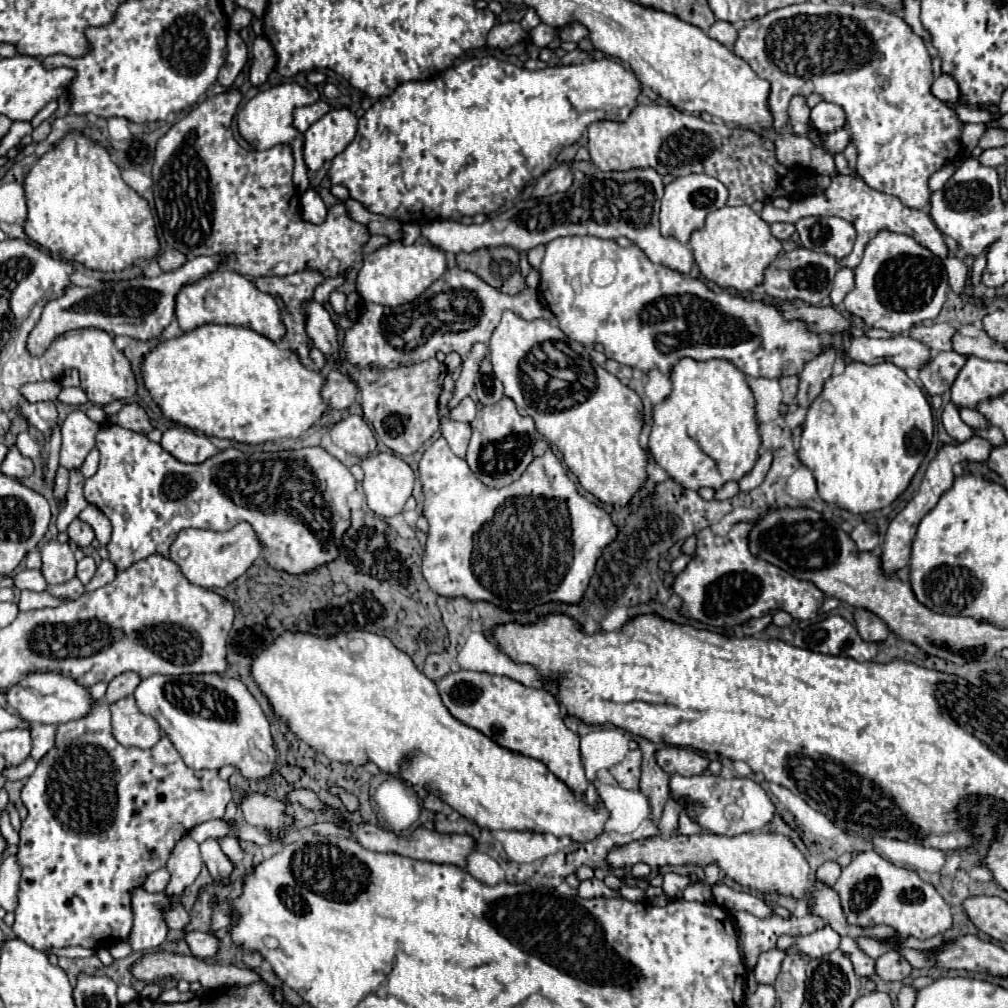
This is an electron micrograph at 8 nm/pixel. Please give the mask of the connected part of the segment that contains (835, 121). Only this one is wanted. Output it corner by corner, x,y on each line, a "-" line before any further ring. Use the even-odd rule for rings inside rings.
819,102
811,110
811,122
819,132
833,132
833,130
845,126
845,112
837,104

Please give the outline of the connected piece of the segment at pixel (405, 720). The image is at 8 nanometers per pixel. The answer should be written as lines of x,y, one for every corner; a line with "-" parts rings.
285,630
253,658
251,674
259,690
269,698
273,712
289,730
329,760
353,766
375,762
385,774
401,776
413,786
421,782
425,790
437,794
461,816
487,830
535,830
569,836
575,842
587,842
603,832
609,814
601,800
591,808
565,782
549,774
547,766
539,760
509,752
479,730
453,718
443,706
435,682
419,672
409,654
397,650
385,636
355,630
333,638
317,638
315,634

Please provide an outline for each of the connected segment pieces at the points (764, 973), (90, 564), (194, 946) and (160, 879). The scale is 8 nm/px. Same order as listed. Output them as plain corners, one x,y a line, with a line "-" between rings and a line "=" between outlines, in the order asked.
777,948
763,952
757,960
757,966
753,968
757,982
759,984
773,984
777,974
779,974
779,966
781,966
783,958
785,958
785,952
777,950
=
85,556
85,558
77,564
77,578
81,580
81,584
87,584
87,582
93,578
93,574
95,574
95,562
93,562
93,558
=
185,932
185,940
197,958
213,958
219,952
219,942
213,934
=
161,868
161,870
155,870
153,874
149,874
149,878
145,880
145,884
143,884
143,888
147,890
147,892
161,892
161,890
165,890
165,886
169,884
169,872
167,872
167,868

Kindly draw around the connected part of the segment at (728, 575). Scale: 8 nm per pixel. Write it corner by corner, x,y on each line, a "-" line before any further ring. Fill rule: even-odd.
737,522
729,534
719,536
713,534
711,528
705,528
697,534
697,550
691,558
691,562
687,564
687,568
673,580
673,594
677,594
683,602
681,602
681,616
703,622
711,628
733,628
733,626
741,626
745,622
749,622
751,618
761,618
763,614
773,614
777,610
785,610
787,614
791,614
797,620
809,620
817,616
819,606
825,600
825,594
819,592
819,588
811,582
803,582
793,578
789,572
757,558
751,554
749,550
749,532
753,530
753,522

